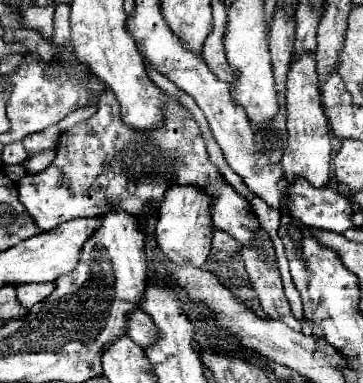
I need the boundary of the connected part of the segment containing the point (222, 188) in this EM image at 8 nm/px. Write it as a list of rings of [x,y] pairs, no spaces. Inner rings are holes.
[[[106,90],[100,96],[98,112],[60,136],[54,162],[38,174],[26,174],[18,182],[20,202],[24,202],[36,224],[48,232],[74,218],[98,216],[98,212],[106,212],[106,204],[114,204],[114,208],[122,208],[134,216],[144,216],[150,206],[160,206],[172,180],[178,184],[194,184],[206,188],[214,198],[214,228],[228,232],[240,244],[258,244],[258,248],[266,248],[276,260],[268,232],[262,228],[262,236],[254,236],[254,220],[258,218],[250,216],[250,204],[246,204],[246,198],[226,184],[222,174],[208,160],[202,132],[192,114],[176,98],[166,96],[164,116],[164,128],[152,132],[126,128],[114,92]]]

